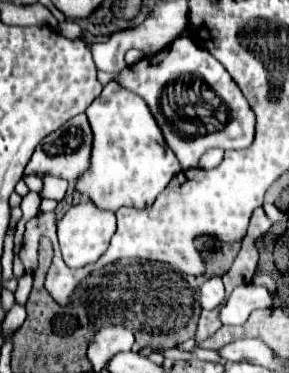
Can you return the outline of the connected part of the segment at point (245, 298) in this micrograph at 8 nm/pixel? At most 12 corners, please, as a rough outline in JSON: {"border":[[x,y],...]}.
{"border":[[264,286],[236,287],[221,307],[223,325],[243,325],[251,311],[271,307]]}

